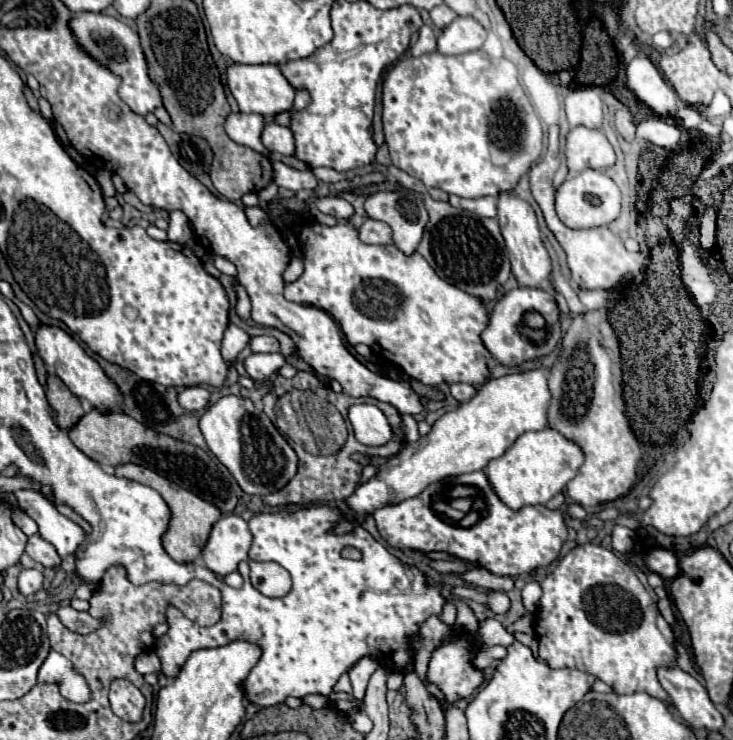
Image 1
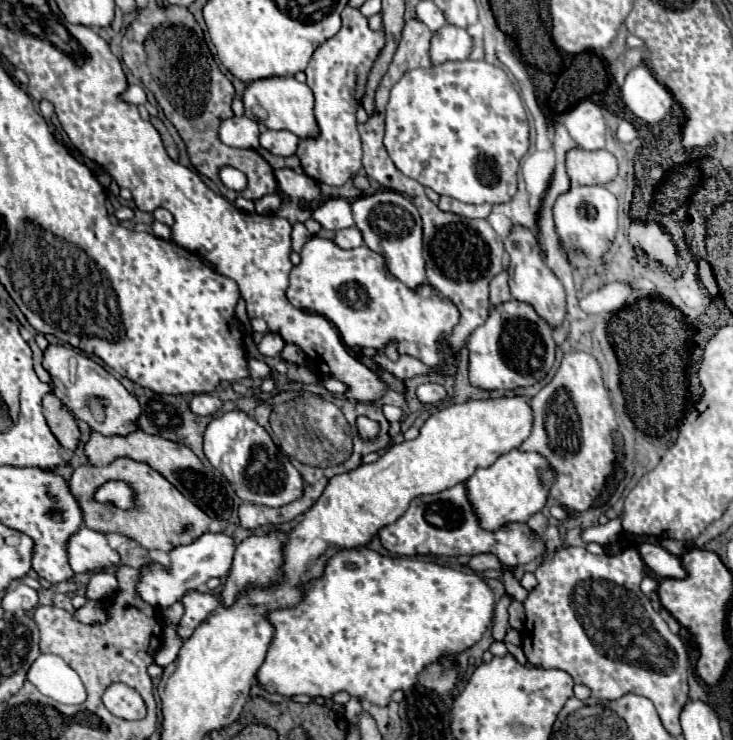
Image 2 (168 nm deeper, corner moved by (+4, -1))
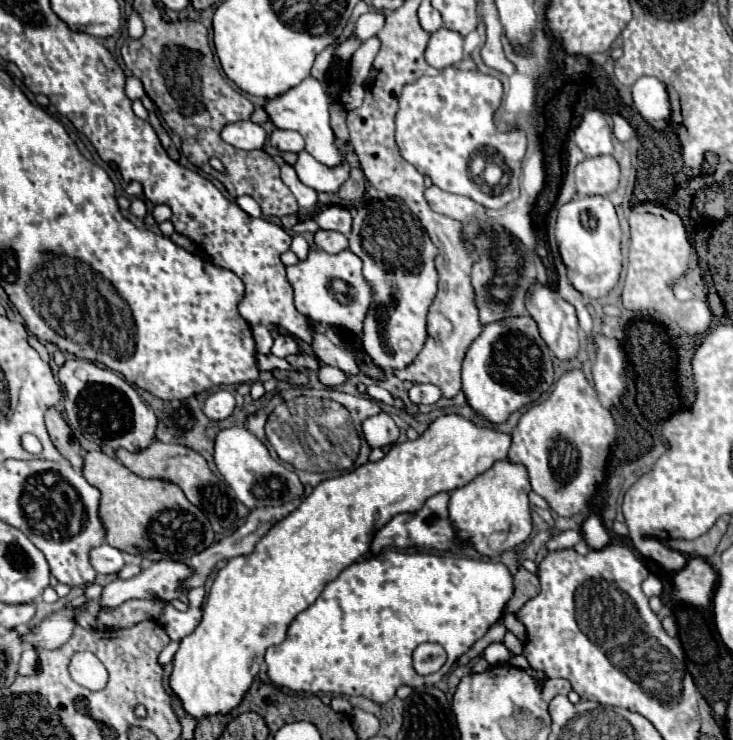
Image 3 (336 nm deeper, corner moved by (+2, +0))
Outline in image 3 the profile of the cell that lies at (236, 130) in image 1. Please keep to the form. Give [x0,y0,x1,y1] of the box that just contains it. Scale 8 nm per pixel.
[222,121,266,149]

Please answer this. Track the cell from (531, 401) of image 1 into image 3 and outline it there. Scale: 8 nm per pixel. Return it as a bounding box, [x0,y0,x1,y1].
[170,413,512,719]

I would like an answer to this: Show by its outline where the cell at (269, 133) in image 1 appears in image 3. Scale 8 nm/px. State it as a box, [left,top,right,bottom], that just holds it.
[270,129,304,153]

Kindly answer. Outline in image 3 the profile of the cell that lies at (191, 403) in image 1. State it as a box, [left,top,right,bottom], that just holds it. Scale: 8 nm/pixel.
[204,389,234,419]

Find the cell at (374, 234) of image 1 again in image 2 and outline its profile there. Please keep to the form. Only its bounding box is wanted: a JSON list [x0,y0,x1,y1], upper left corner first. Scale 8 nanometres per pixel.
[332,226,364,248]

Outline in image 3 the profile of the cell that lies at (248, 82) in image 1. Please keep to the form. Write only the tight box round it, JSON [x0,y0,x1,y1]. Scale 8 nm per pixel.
[264,77,342,167]

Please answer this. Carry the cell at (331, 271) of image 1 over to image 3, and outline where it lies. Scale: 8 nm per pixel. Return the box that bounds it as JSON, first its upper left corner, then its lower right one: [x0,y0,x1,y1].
[286,247,372,335]

